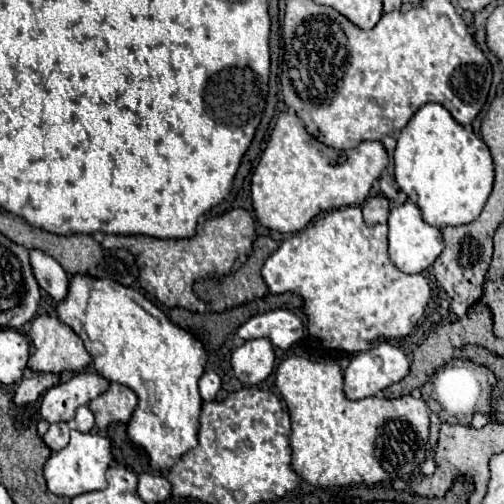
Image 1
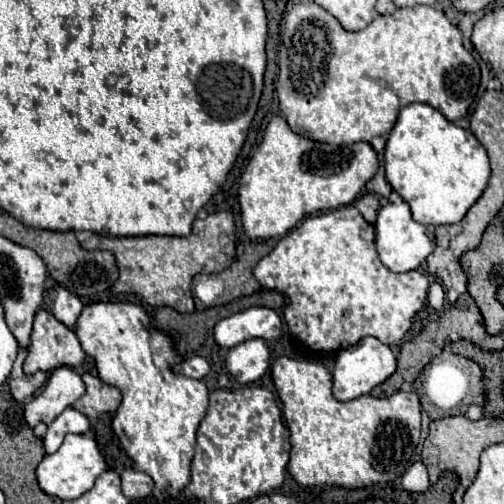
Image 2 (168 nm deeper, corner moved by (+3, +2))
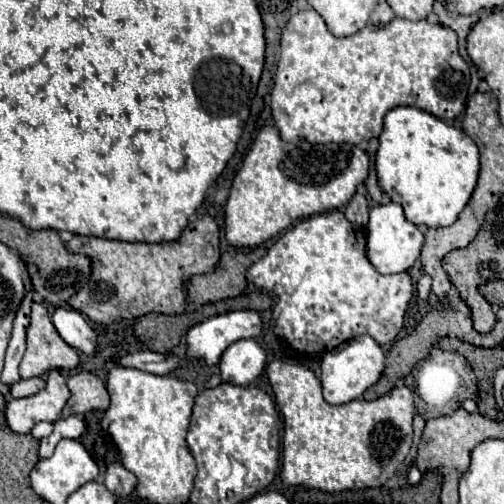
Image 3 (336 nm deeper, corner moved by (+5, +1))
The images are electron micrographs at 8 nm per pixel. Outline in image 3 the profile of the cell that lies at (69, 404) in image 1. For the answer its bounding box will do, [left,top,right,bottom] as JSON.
[6,371,68,433]

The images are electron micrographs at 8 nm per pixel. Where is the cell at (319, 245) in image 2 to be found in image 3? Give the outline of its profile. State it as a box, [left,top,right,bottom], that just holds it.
[246,211,414,353]

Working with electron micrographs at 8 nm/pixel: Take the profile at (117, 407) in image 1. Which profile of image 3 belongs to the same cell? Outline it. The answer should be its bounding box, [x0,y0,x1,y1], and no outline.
[62,373,110,417]

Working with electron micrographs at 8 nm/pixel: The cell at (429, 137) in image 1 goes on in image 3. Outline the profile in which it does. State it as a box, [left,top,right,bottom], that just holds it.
[376,107,480,227]

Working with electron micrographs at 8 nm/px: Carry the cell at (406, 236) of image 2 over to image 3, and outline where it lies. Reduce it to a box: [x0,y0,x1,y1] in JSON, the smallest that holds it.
[366,203,424,275]

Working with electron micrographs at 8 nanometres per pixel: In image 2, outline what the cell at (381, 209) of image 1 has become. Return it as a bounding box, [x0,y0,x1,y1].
[354,194,380,224]

